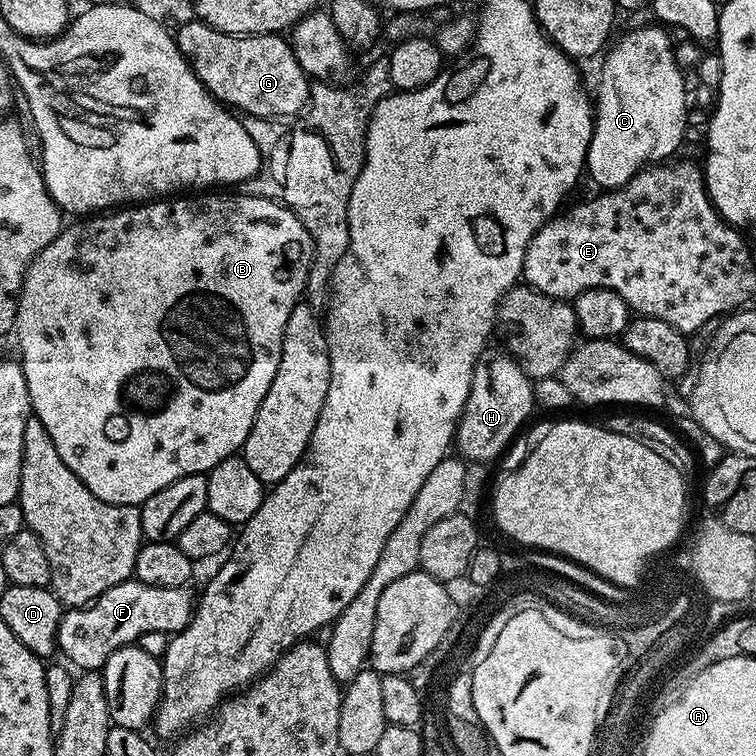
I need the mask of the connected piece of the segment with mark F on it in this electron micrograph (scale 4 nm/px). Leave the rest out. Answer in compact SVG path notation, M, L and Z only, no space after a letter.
M135 578L123 580L118 586L106 590L93 604L85 604L83 608L69 608L61 615L58 634L56 635L56 646L59 655L64 655L63 659L69 665L77 664L80 670L100 670L103 669L106 658L114 654L127 644L135 644L150 630L158 630L175 634L182 631L189 622L192 621L192 610L194 607L194 592L192 596L191 587L183 588L163 588L162 586L146 586L141 580Z

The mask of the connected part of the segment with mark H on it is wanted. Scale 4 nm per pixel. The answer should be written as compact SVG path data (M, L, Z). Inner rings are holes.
M503 354L504 356L496 356L492 361L487 364L487 362L481 363L479 367L476 369L476 374L472 379L472 389L470 390L470 394L466 398L466 406L464 407L464 413L460 415L460 422L456 425L456 435L454 437L454 448L457 453L465 461L473 462L472 460L477 460L478 463L484 464L487 460L492 460L495 456L500 456L504 452L504 447L507 446L508 443L511 442L512 439L516 436L516 431L519 430L520 427L523 426L524 423L528 420L528 415L531 414L532 408L535 409L537 407L536 400L536 390L534 387L533 377L525 371L523 364L516 358L516 356L512 354Z

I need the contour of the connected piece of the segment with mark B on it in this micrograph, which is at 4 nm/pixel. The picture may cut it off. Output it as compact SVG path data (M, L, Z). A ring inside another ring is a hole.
M212 190L207 194L180 194L175 198L161 198L141 202L135 206L124 206L119 210L108 210L103 214L92 214L87 218L77 219L76 224L65 227L33 259L24 275L24 289L20 291L20 309L16 315L16 327L14 336L20 339L20 369L24 371L26 378L26 390L30 394L32 403L31 415L46 426L46 434L54 441L54 450L58 450L58 458L74 470L74 474L89 488L92 493L102 502L111 504L134 504L141 505L150 498L150 494L158 494L170 482L178 482L178 478L186 478L190 474L207 474L212 471L218 462L237 455L243 449L246 438L250 434L250 426L254 426L254 418L258 414L258 406L262 406L262 398L266 398L266 390L270 390L270 382L274 382L274 374L278 374L278 362L282 354L282 342L286 334L287 322L297 304L301 303L308 287L308 272L312 268L312 239L306 230L304 223L296 217L295 212L287 204L281 204L278 199L269 198L263 194L257 196L231 196L228 190Z

